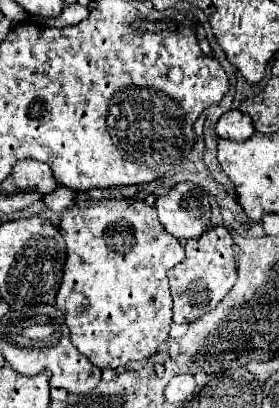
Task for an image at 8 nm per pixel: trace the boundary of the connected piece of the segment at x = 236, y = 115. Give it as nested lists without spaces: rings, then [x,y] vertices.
[[[232,109],[224,113],[218,123],[216,123],[216,135],[220,139],[230,139],[230,141],[246,141],[254,133],[254,125],[248,113],[242,113],[238,109]]]

